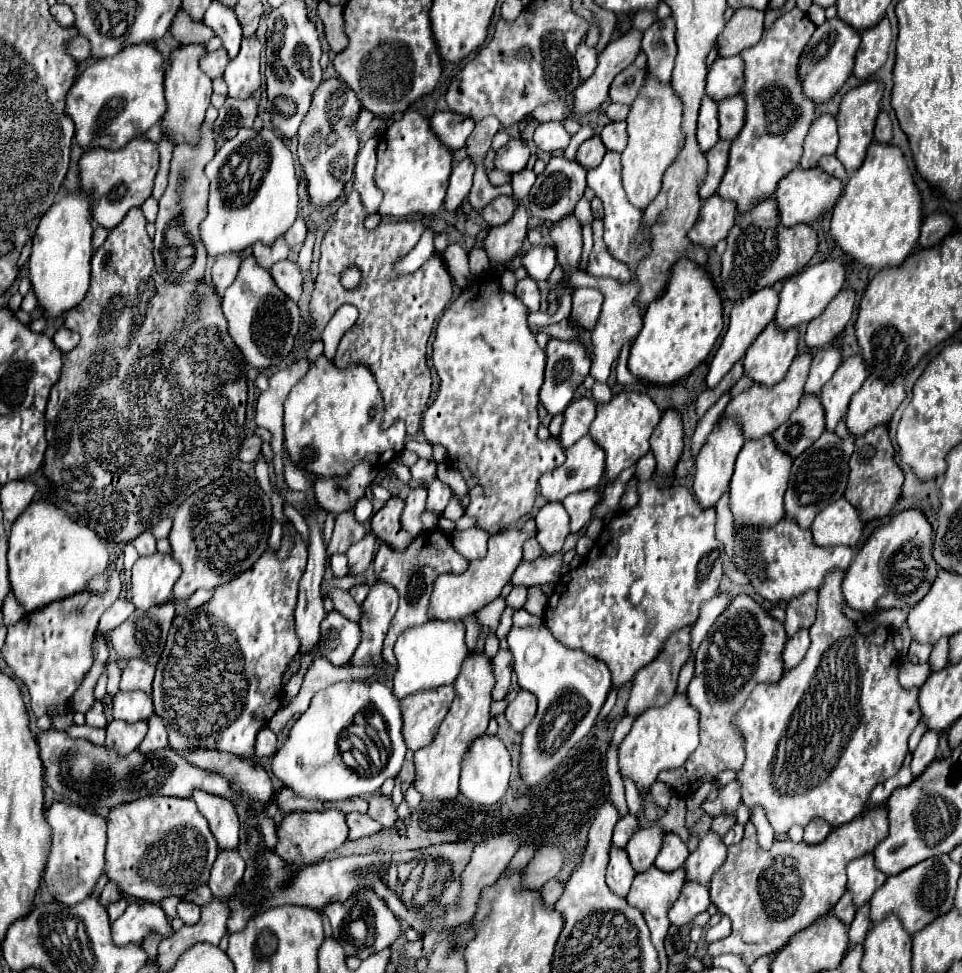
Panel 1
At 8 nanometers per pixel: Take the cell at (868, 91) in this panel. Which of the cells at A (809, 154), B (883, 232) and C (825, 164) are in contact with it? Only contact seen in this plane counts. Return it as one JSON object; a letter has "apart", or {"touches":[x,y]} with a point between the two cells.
{"A":{"touches":[837,134]},"B":{"touches":[862,160]},"C":{"touches":[841,163]}}

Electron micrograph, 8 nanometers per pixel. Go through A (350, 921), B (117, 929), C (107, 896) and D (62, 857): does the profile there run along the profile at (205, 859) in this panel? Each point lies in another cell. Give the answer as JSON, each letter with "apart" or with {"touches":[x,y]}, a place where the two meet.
{"A":"apart","B":{"touches":[151,903]},"C":{"touches":[118,886]},"D":{"touches":[105,845]}}

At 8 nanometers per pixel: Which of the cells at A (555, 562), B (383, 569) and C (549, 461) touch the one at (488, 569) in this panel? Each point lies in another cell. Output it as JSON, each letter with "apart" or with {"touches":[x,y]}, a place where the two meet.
{"A":{"touches":[514,570]},"B":{"touches":[434,582]},"C":{"touches":[502,529]}}

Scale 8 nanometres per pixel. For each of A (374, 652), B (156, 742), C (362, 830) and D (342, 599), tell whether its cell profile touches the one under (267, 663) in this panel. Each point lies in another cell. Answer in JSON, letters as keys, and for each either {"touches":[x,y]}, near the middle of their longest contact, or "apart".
{"A":"apart","B":{"touches":[165,727]},"C":"apart","D":"apart"}

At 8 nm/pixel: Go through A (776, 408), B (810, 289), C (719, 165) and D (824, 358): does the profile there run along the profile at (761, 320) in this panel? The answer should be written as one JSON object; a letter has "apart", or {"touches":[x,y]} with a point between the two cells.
{"A":"apart","B":{"touches":[777,305]},"C":"apart","D":"apart"}

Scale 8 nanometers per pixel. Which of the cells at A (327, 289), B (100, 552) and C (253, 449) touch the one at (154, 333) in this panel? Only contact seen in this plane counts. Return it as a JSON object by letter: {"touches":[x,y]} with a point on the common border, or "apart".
{"A":"apart","B":{"touches":[96,533]},"C":{"touches":[240,448]}}

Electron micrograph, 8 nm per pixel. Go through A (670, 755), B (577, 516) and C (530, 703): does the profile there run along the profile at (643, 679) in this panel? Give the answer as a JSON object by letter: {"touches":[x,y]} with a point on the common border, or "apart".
{"A":{"touches":[656,705]},"B":"apart","C":"apart"}

